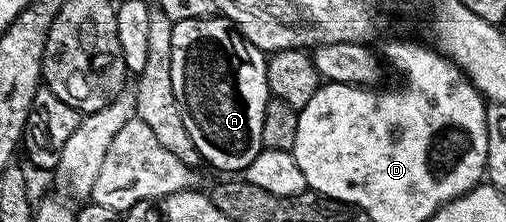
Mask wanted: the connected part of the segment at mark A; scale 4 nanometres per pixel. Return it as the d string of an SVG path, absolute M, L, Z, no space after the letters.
M190 19L175 24L173 29L173 89L181 105L181 117L193 145L199 150L199 158L205 164L212 163L223 173L246 172L249 161L265 150L261 129L265 125L268 56L246 39L229 19Z

